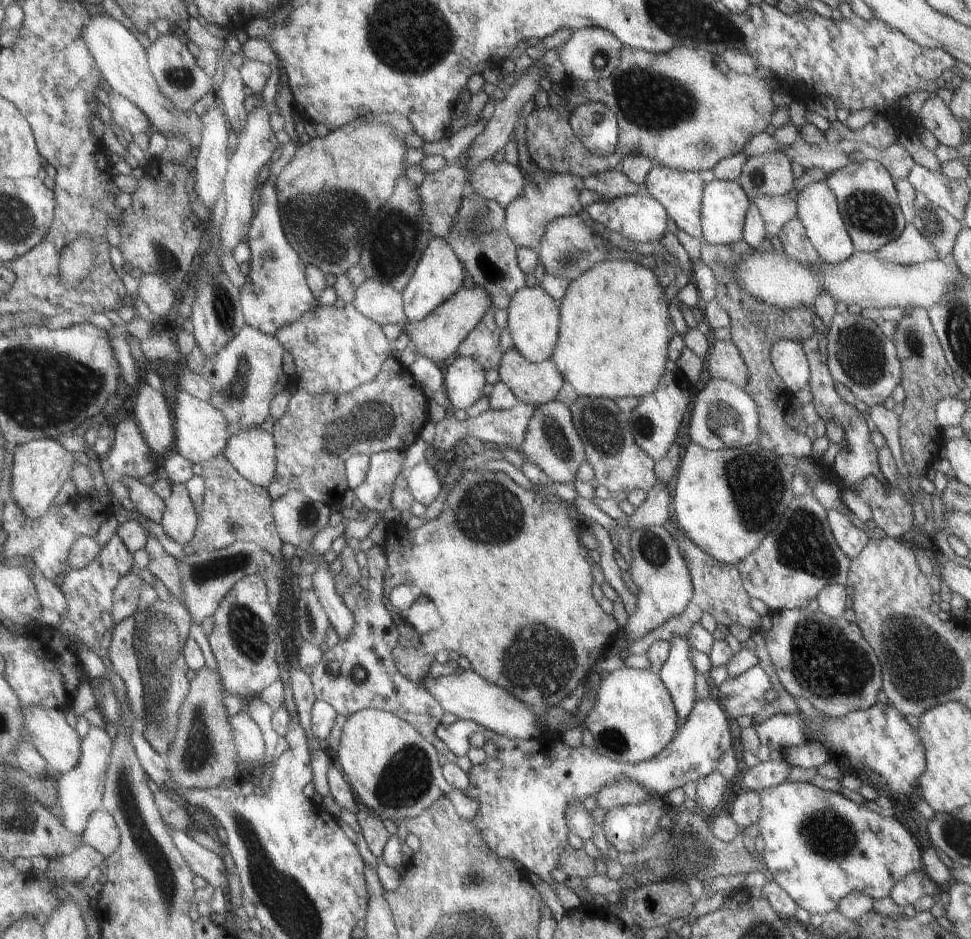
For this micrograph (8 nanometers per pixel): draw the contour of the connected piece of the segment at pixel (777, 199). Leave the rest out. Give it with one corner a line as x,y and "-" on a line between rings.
794,188
788,194
782,196
754,196
749,198
750,205
756,206
764,220
768,237
776,236
781,232
782,226
791,218
798,216
796,198
800,192
794,192

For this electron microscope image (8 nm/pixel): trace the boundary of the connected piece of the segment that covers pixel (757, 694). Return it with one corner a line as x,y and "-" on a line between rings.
756,664
742,674
724,680
718,686
718,700
729,717
754,717
768,704
764,697
770,688
772,682
768,674

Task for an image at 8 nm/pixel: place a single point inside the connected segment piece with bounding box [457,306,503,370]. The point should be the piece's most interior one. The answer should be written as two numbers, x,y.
483,346

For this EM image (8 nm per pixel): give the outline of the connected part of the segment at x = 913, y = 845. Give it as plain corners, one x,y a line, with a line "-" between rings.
784,781
760,789
757,834
764,840
762,862
798,907
812,914
836,909
849,892
886,898
902,876
921,868
920,840
893,815
876,813
839,792
806,782

